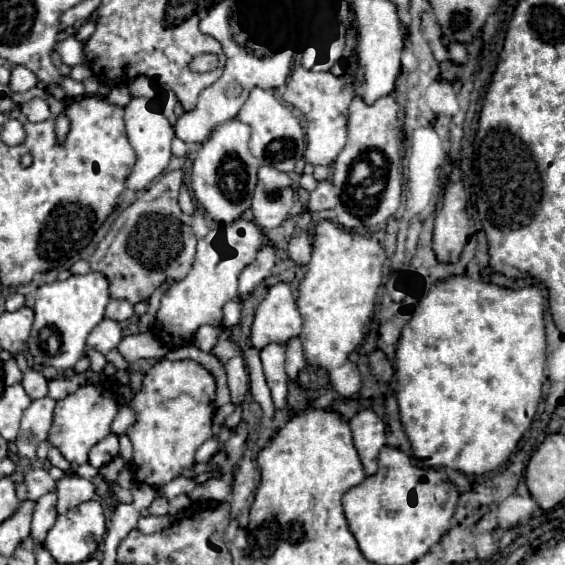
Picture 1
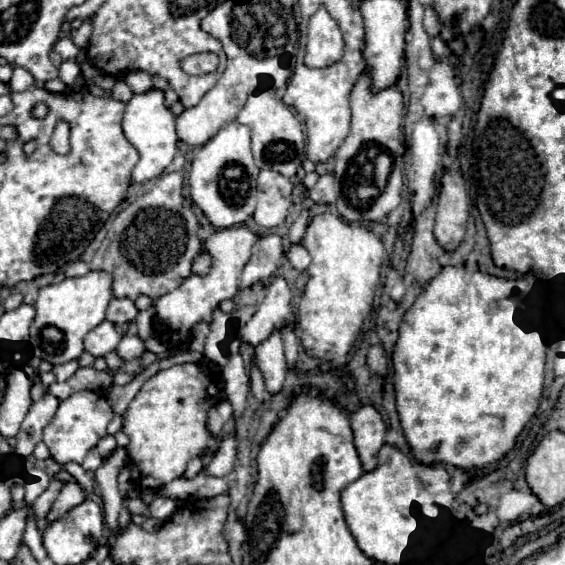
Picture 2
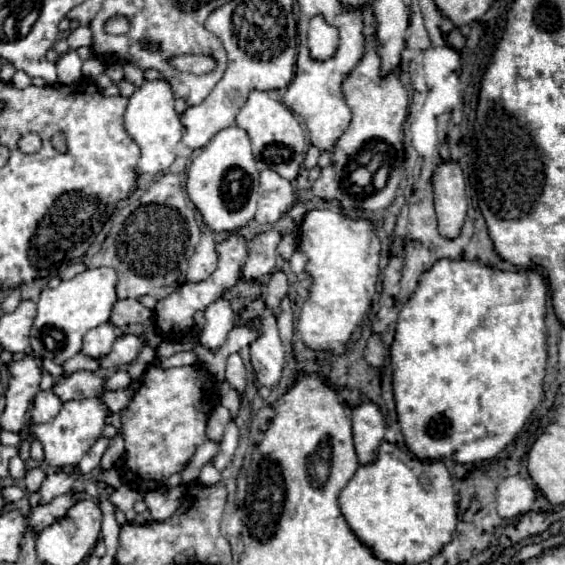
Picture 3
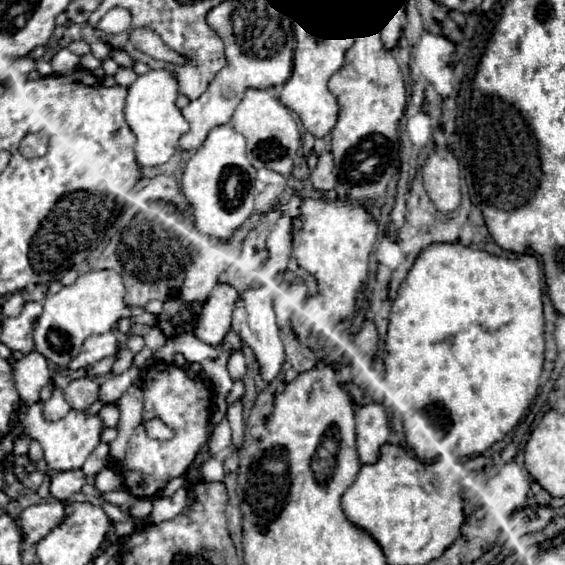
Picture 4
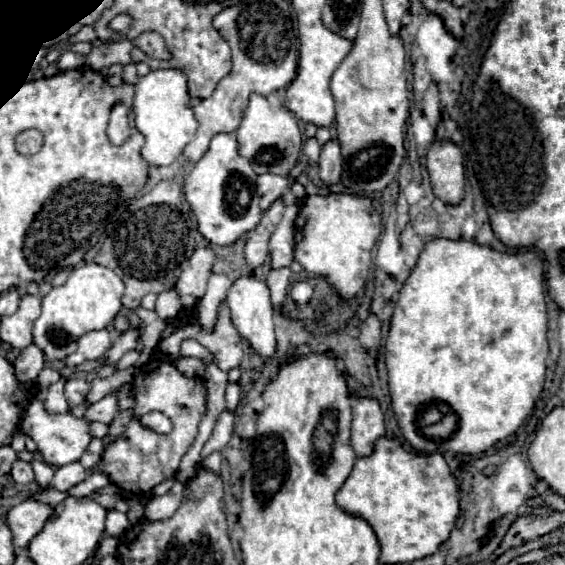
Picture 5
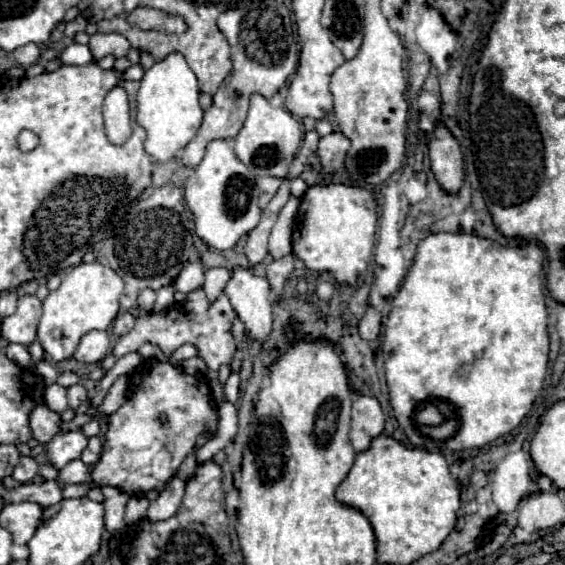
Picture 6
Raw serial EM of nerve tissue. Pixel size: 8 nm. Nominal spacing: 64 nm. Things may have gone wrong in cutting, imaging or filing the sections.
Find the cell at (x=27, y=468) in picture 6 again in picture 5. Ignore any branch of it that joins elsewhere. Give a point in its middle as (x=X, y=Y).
(x=22, y=473)

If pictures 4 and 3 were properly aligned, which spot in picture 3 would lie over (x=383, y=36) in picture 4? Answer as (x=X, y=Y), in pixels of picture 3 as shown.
(x=387, y=40)

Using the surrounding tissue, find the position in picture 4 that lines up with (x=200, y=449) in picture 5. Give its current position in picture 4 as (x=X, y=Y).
(x=204, y=453)

